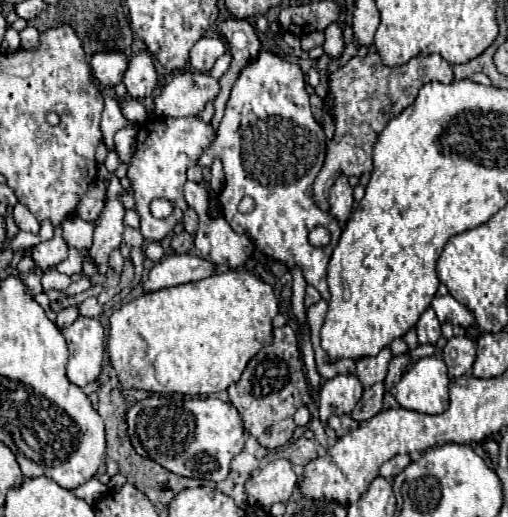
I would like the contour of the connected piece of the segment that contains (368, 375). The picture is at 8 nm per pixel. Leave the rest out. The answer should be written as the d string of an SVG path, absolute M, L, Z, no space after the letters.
M384 347L376 357L362 357L356 363L356 375L360 379L360 383L364 385L364 389L372 387L374 383L384 381L388 365L392 359L392 351L388 347Z

